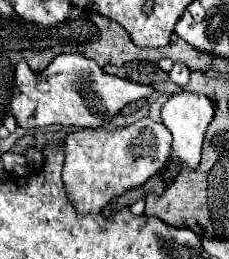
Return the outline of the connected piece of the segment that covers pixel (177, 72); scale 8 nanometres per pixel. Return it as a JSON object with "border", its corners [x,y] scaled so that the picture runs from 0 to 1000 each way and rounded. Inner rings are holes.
{"border":[[[773,239],[773,247],[747,263],[747,278],[738,278],[738,309],[764,317],[773,332],[808,332],[808,324],[825,317],[825,278],[834,278],[834,270],[825,270],[808,247]]]}

